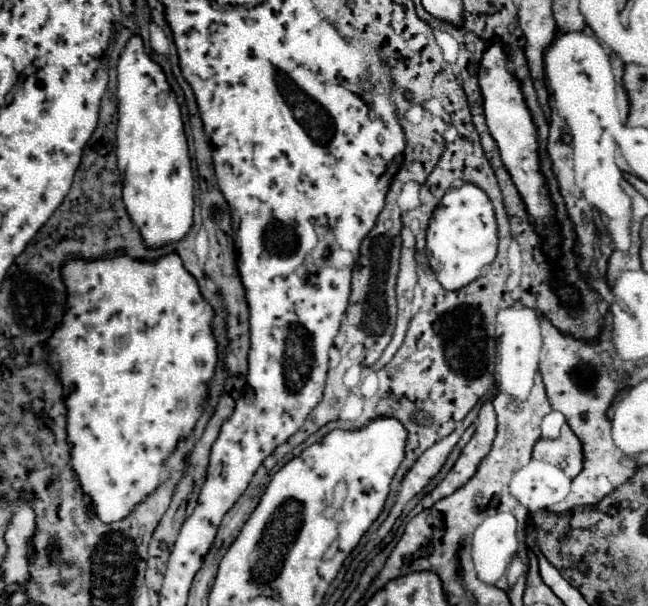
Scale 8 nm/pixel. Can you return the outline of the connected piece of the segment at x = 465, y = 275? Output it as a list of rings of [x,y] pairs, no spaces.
[[[464,184],[458,190],[446,192],[440,206],[432,214],[426,232],[428,264],[442,288],[454,292],[474,282],[482,274],[482,270],[496,258],[496,248],[496,218],[486,192],[474,184]]]

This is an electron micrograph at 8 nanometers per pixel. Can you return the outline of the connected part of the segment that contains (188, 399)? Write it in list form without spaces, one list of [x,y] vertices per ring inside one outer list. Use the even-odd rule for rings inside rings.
[[[114,254],[110,258],[102,258],[96,262],[82,262],[82,260],[70,260],[62,266],[62,278],[64,284],[68,288],[68,304],[70,310],[64,316],[62,326],[54,332],[54,336],[48,342],[50,348],[50,356],[48,362],[54,364],[60,374],[60,380],[64,384],[64,392],[66,392],[66,408],[68,408],[68,442],[72,444],[72,460],[70,466],[76,470],[78,480],[82,484],[82,490],[92,498],[92,510],[96,512],[96,516],[102,522],[116,522],[122,520],[126,514],[130,514],[130,510],[142,502],[148,494],[152,494],[162,476],[164,476],[164,460],[170,456],[170,452],[176,448],[178,440],[182,436],[188,436],[200,416],[200,404],[206,398],[206,382],[214,376],[214,368],[216,368],[216,342],[214,336],[210,332],[210,320],[212,320],[212,308],[210,304],[204,302],[200,288],[196,284],[196,280],[186,272],[182,260],[178,258],[178,254],[168,254],[156,262],[138,262],[138,260],[130,260],[124,254]],[[94,278],[96,282],[102,286],[102,290],[98,290],[94,294],[94,298],[90,300],[90,290],[94,288]]]

